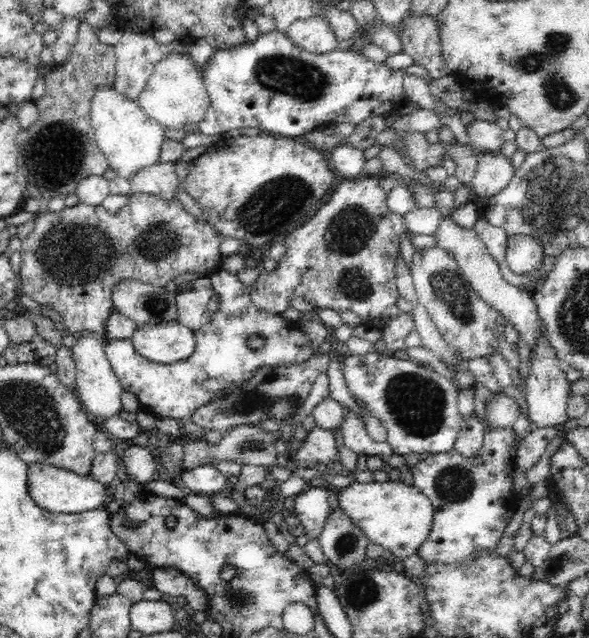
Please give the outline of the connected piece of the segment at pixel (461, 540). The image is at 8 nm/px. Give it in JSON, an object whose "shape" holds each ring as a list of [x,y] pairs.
{"shape":[[[489,427],[477,456],[465,457],[455,449],[429,454],[411,468],[414,487],[430,497],[434,522],[427,540],[419,548],[423,563],[469,562],[475,548],[493,549],[500,544],[507,523],[519,506],[520,497],[513,489],[515,457],[519,443],[514,440],[513,427]]]}

